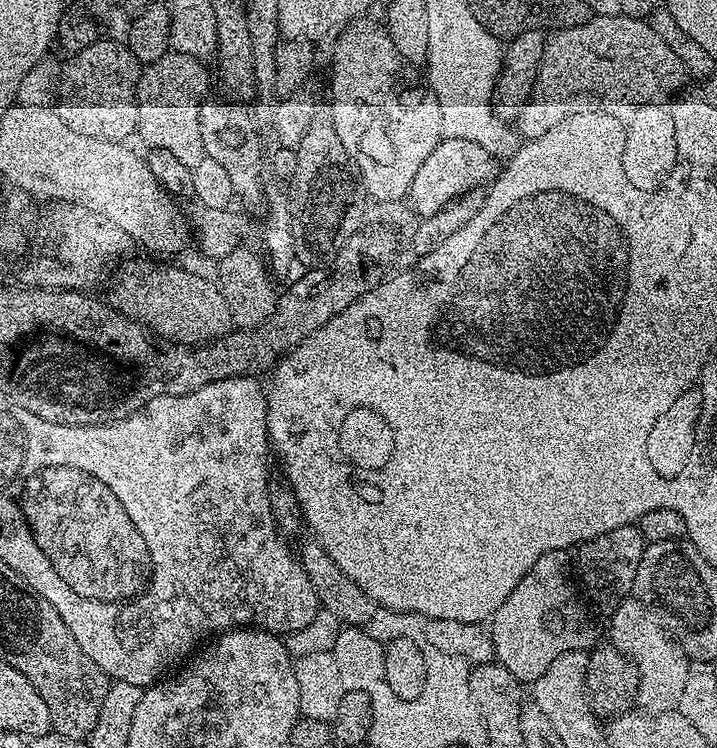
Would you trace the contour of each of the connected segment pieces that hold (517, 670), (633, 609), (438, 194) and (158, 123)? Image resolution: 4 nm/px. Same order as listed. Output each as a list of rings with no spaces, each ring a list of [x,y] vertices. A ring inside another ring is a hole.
[[[569,553],[542,554],[526,578],[514,586],[510,598],[506,598],[506,602],[502,602],[502,606],[498,606],[492,615],[490,635],[496,660],[506,666],[514,678],[522,682],[535,682],[542,674],[546,674],[554,658],[567,652],[588,652],[597,643],[596,628],[591,618],[584,613],[585,605],[582,600],[580,605],[579,599],[581,597],[570,571]]]
[[[629,598],[623,600],[607,617],[608,636],[612,639],[609,640],[611,647],[617,648],[623,656],[630,656],[634,666],[638,666],[636,704],[648,714],[673,711],[679,705],[682,686],[686,686],[686,678],[690,675],[688,657],[676,645],[675,639],[666,631],[665,625],[663,623],[660,625],[652,615],[654,612],[649,605]]]
[[[444,136],[440,144],[434,146],[433,152],[427,156],[426,162],[422,162],[422,167],[419,168],[414,182],[410,182],[410,190],[406,197],[407,203],[412,203],[413,210],[418,214],[417,217],[423,218],[432,214],[438,214],[452,200],[457,200],[470,191],[483,189],[485,186],[491,185],[498,175],[496,164],[498,164],[497,157],[492,156],[486,150],[482,150],[482,146],[478,146],[478,142],[470,142],[467,138]]]
[[[170,50],[141,69],[136,87],[137,137],[140,136],[149,149],[164,149],[182,165],[193,170],[199,169],[201,162],[207,159],[200,110],[209,95],[210,80],[203,64],[197,57]]]

